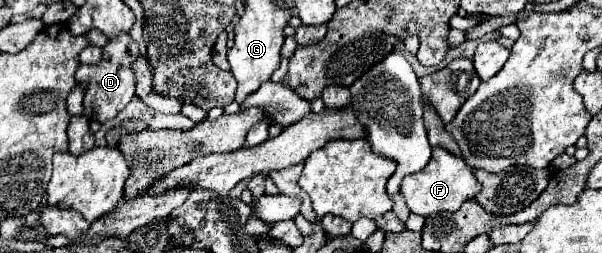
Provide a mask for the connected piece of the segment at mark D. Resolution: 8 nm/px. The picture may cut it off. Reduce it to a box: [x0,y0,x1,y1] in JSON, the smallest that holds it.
[75,34,139,124]

